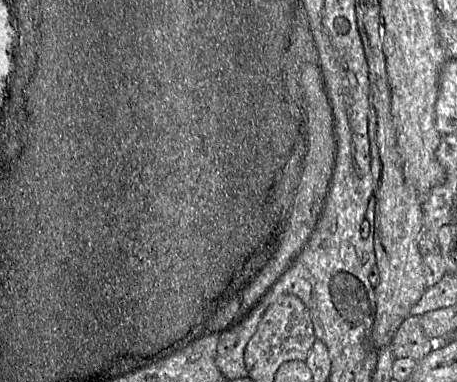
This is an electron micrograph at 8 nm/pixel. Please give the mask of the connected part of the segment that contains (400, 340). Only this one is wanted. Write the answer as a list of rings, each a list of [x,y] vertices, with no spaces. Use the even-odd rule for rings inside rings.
[[[409,315],[401,323],[390,346],[394,357],[409,357],[418,361],[431,352],[435,341],[424,333],[420,316]]]

